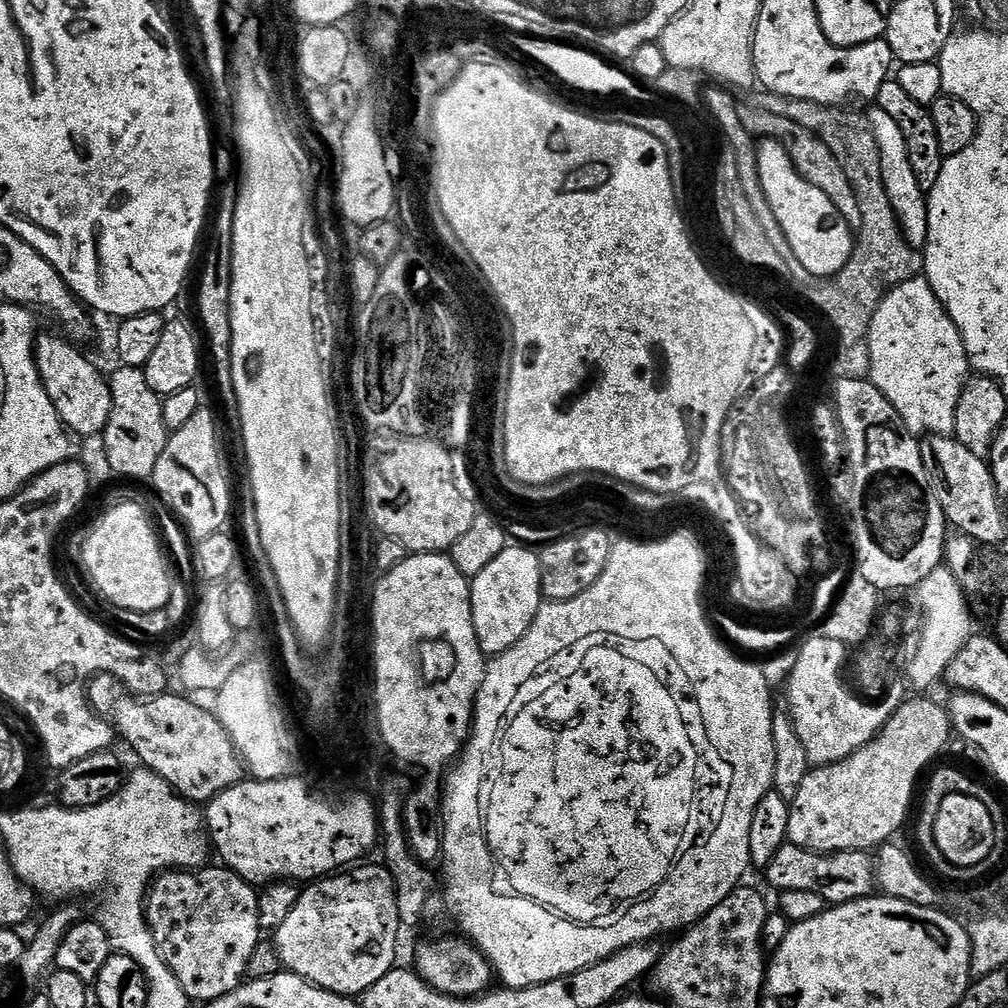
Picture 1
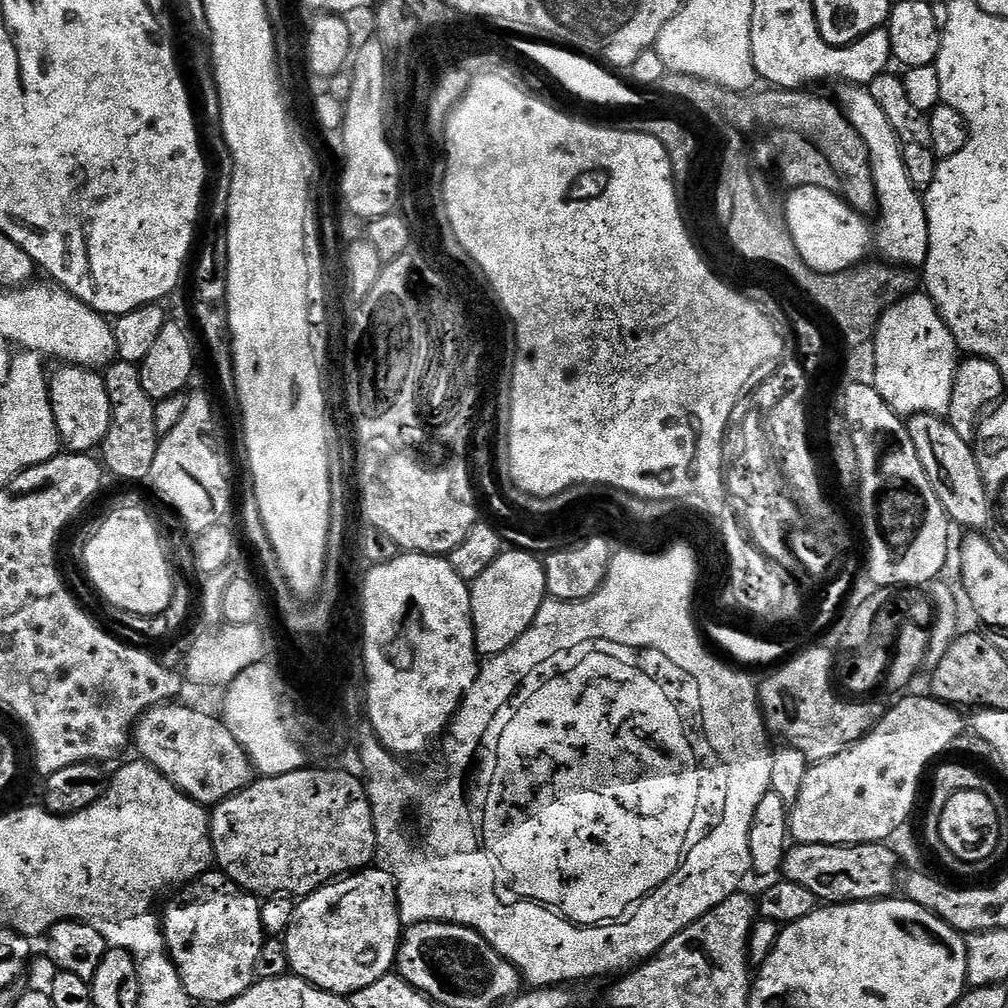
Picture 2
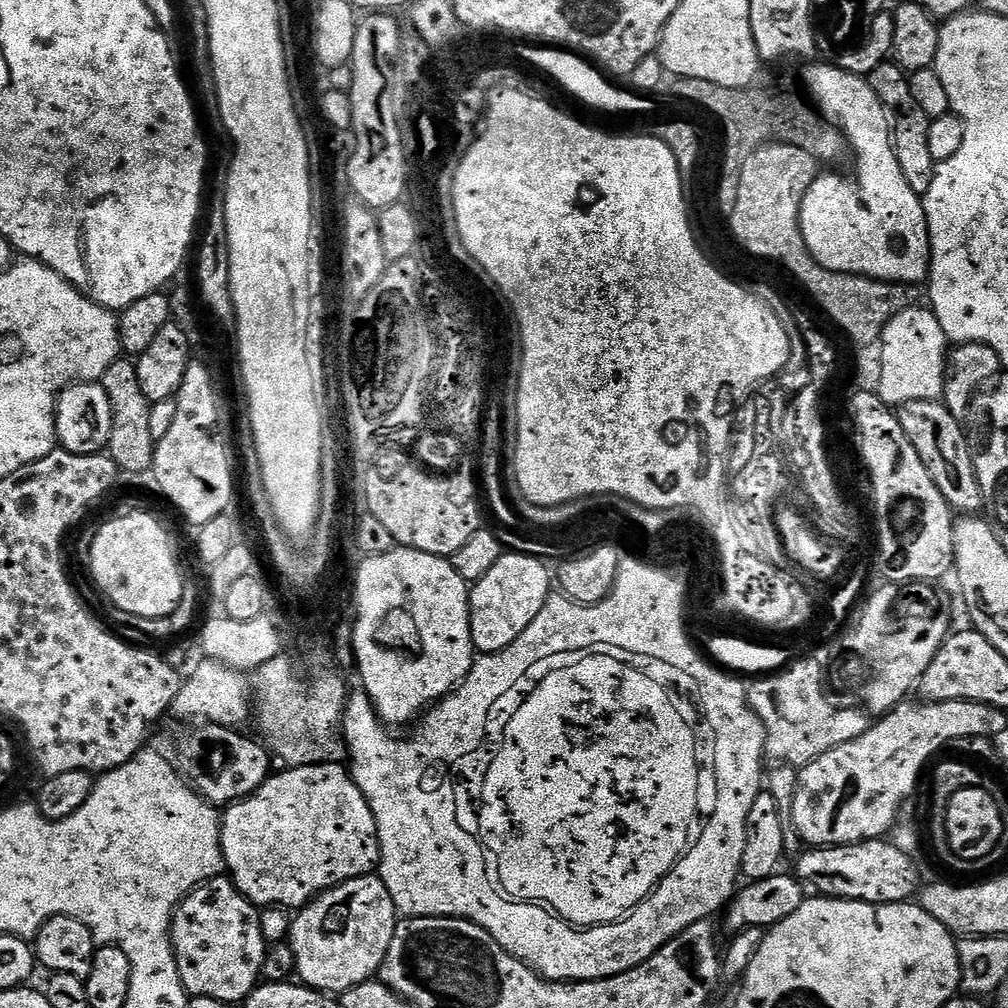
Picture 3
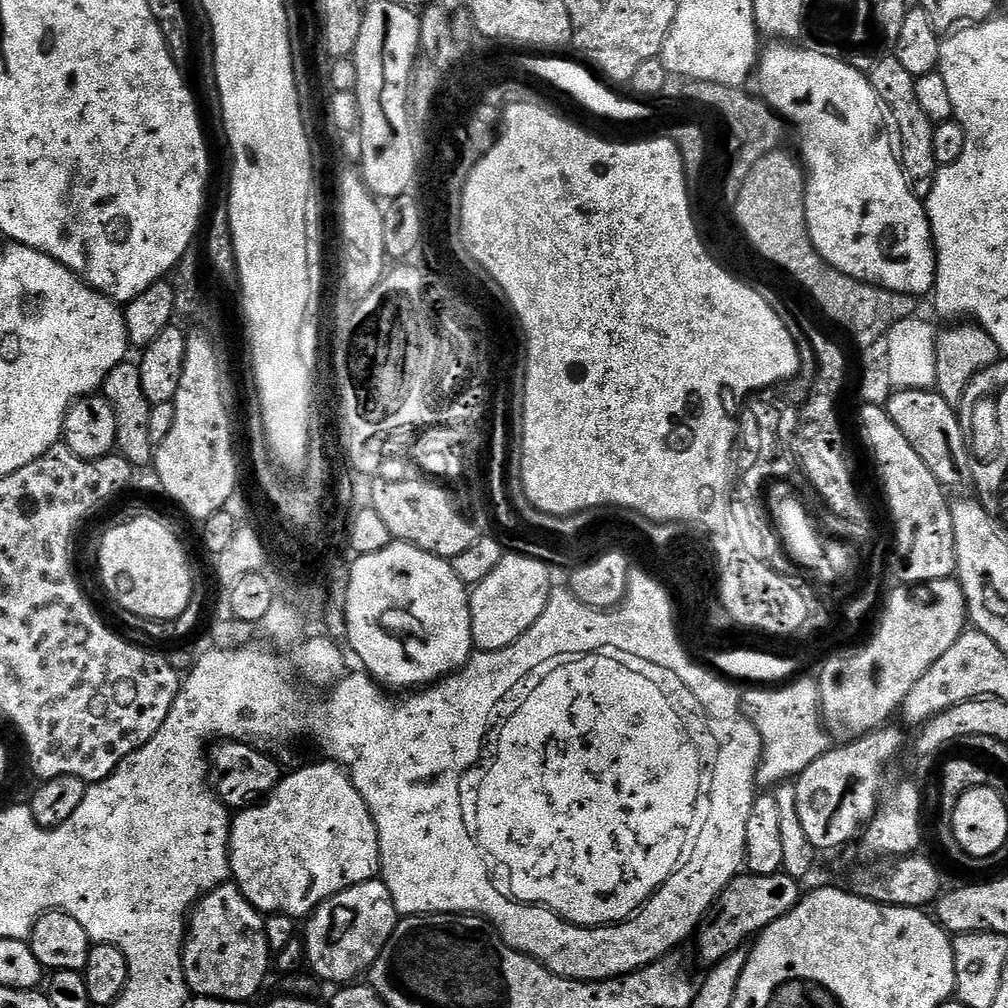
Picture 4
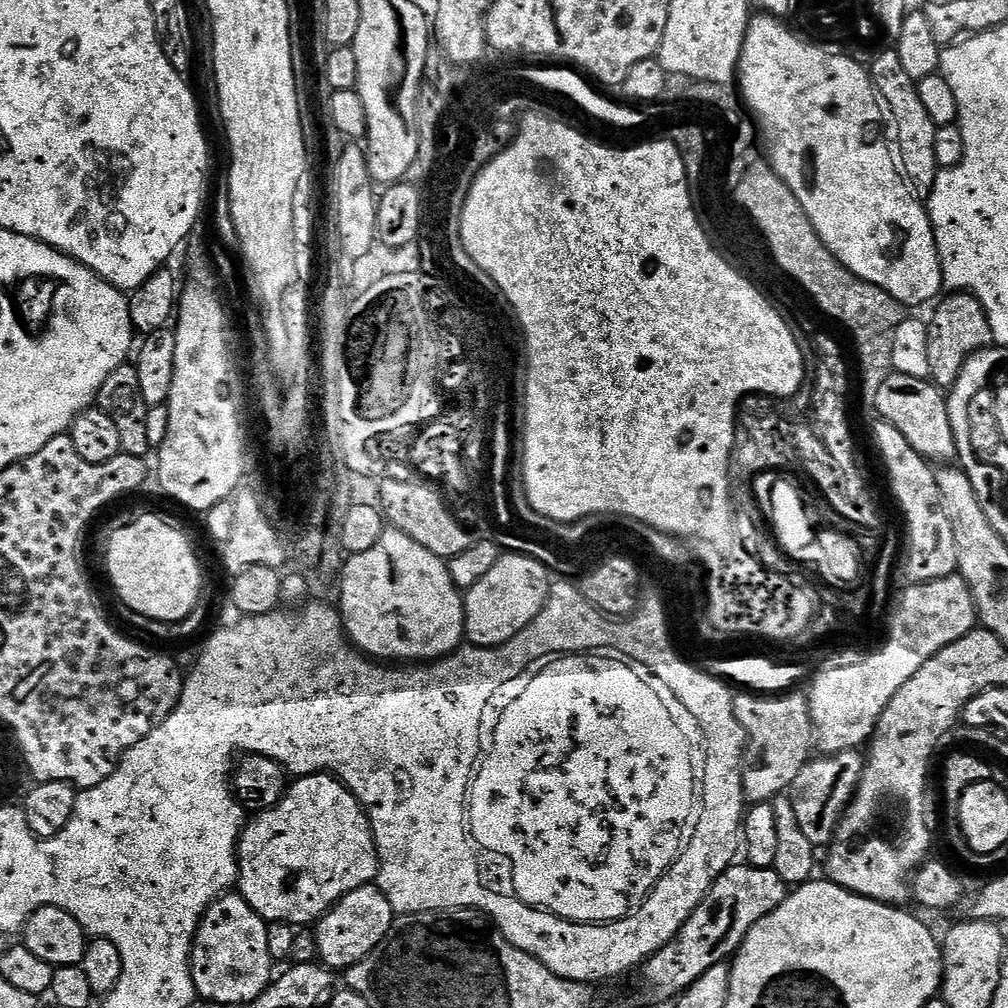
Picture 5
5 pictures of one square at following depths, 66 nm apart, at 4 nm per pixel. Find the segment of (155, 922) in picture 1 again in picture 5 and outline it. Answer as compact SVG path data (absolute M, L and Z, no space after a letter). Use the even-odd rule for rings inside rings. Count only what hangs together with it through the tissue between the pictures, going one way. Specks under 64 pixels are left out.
M225 894L212 903L200 919L196 937L192 943L192 981L196 987L197 997L210 1000L213 1005L226 1003L237 1006L240 1003L254 1002L267 990L274 979L274 961L270 946L266 946L268 924L252 909L250 902L239 894Z

